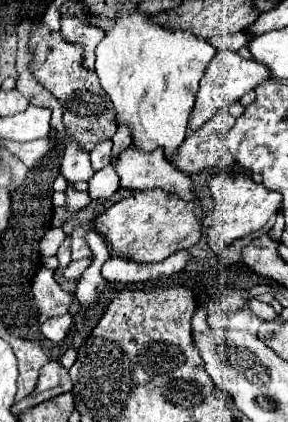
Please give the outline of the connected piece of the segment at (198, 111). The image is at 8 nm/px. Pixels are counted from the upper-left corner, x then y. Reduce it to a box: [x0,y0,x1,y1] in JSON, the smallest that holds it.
[188,51,272,133]

